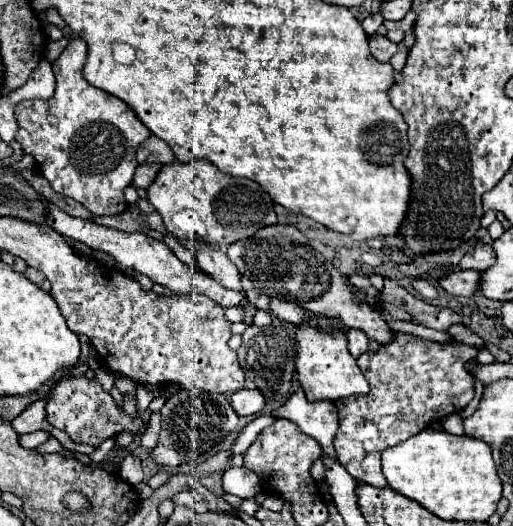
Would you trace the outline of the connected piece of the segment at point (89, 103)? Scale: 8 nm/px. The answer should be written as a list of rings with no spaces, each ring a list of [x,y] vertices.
[[[72,39],[52,65],[52,71],[56,75],[54,97],[48,100],[22,101],[16,105],[16,141],[22,145],[22,151],[26,155],[34,157],[42,177],[50,183],[56,193],[82,203],[94,215],[118,215],[126,209],[124,189],[132,183],[132,175],[138,167],[138,161],[134,157],[136,147],[150,137],[150,131],[140,123],[140,119],[126,103],[122,103],[118,97],[112,97],[110,93],[104,93],[102,89],[90,87],[82,79],[86,51],[88,47],[82,39]]]

